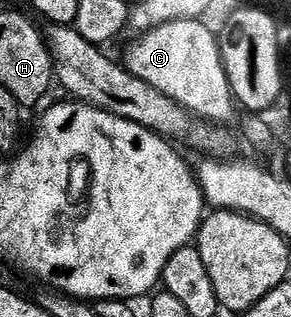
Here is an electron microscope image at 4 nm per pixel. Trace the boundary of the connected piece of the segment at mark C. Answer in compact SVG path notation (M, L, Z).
M201 19L168 21L157 25L154 29L142 32L138 36L141 38L126 51L123 64L131 75L143 79L143 83L151 83L151 87L155 87L163 95L179 103L193 116L210 123L222 123L221 121L229 121L233 117L233 105L235 109L233 87L225 74L225 68L221 62L221 49L217 45L214 30L212 28L209 30L203 22L204 20Z

